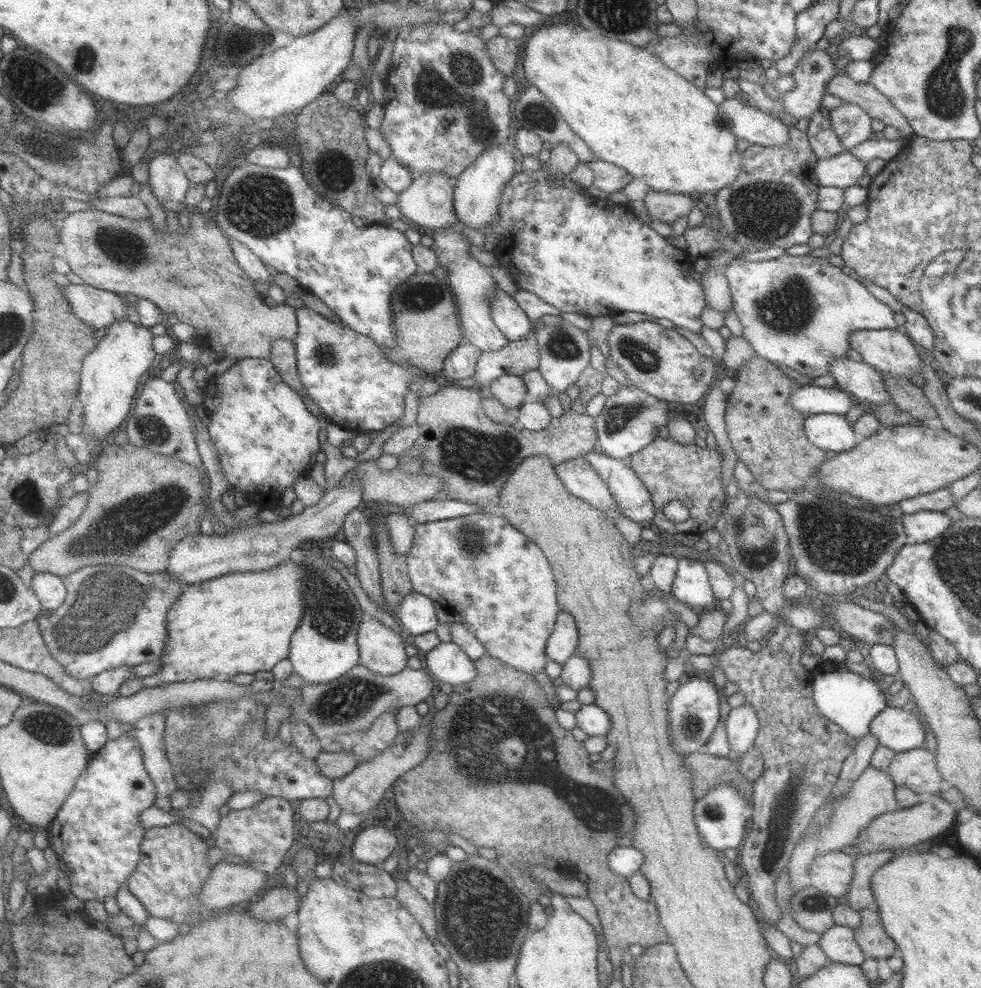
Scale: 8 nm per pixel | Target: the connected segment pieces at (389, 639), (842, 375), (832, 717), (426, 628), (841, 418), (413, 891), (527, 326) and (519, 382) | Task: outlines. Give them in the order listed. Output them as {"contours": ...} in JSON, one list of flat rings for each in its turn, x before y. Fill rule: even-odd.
{"contours":[[[366,620,359,634,362,663,382,676,396,676,408,668,406,640,380,620]],[[848,357,830,361,829,374,837,380,838,387,846,391,861,404,895,403,890,397,890,385,886,377,871,364,857,362]],[[820,661,820,664,812,671,812,680,813,701,821,716,827,718,831,726,840,727,854,738,860,739,871,734,870,721,875,721,877,714,888,707,884,692,876,684,876,680,855,674,846,667,840,668,834,664,825,666,824,662],[824,668,836,668,836,670,826,672]],[[415,591,409,594,403,605,395,612,412,635,424,635,437,632,442,622,439,603,431,596]],[[812,414,804,420,805,436,818,448,841,453,853,449,860,438,844,414]],[[407,879,399,880,399,889,397,892,400,902,412,911,412,914,419,918,419,921,424,925,427,933,435,940,439,935,438,930,438,915,435,911,435,906,430,903,423,894]],[[499,286,498,290,499,297,493,308,493,316,498,326,511,341,528,338,534,330,530,315,521,307,516,298,502,291]],[[505,374,488,386,487,394,499,398,506,406,519,410,528,396,529,386,523,376]]]}

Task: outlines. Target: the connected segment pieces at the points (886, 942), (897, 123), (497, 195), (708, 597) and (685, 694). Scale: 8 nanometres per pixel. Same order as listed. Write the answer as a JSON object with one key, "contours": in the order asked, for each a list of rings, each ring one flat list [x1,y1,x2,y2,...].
{"contours":[[[875,907,859,910,861,923,854,929,857,945,870,958,890,958,897,949,897,944,888,936,882,926,879,912]],[[836,74,825,84,825,94,828,93,861,106,872,118,894,126,907,137,914,137,914,128,911,128,907,118,870,83,854,82,849,76]],[[508,144,500,145,488,150,474,165,467,169,458,180,456,189,456,213,463,224,470,228,487,229,500,219,500,207,508,185,520,172,520,164,516,161,516,150,509,148]],[[679,559,671,593,692,607,714,609,718,604,706,567,698,559]],[[705,676,685,677,682,680,678,691,670,697,668,709,669,714,669,733,673,740,674,748,678,754,689,755,696,753,698,748,705,746,710,735,715,731,716,725,720,720,720,695,713,681,708,680]]]}

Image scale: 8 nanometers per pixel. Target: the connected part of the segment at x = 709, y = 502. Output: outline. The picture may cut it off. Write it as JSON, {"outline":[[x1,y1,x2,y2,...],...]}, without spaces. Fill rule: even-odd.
{"outline":[[656,435,652,442,631,454,627,461,651,494,654,509,652,522,660,531,698,537,706,530,714,528,729,498,726,493,727,476,722,472,723,457,719,449,702,448,695,443,683,445,672,437,662,438],[671,500,679,500,687,506,691,517,684,522,668,520,664,516,663,508]]}

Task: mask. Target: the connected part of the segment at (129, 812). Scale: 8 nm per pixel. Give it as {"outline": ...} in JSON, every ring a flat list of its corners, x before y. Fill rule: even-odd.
{"outline":[[129,730,119,739,108,741,104,749,94,754,87,772,80,777,77,789,66,801,53,826,47,830,50,846,74,872,71,879,76,896,86,902,104,902,106,897,117,898,118,893,128,886,130,877,138,870,148,830,141,824,141,814,156,806,158,799,159,788,148,772,143,746,138,739,131,737]]}

